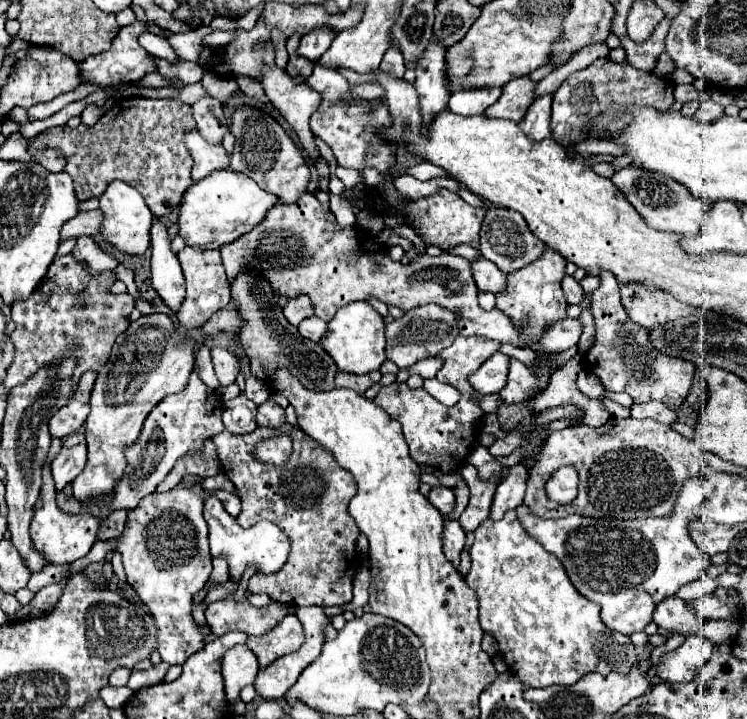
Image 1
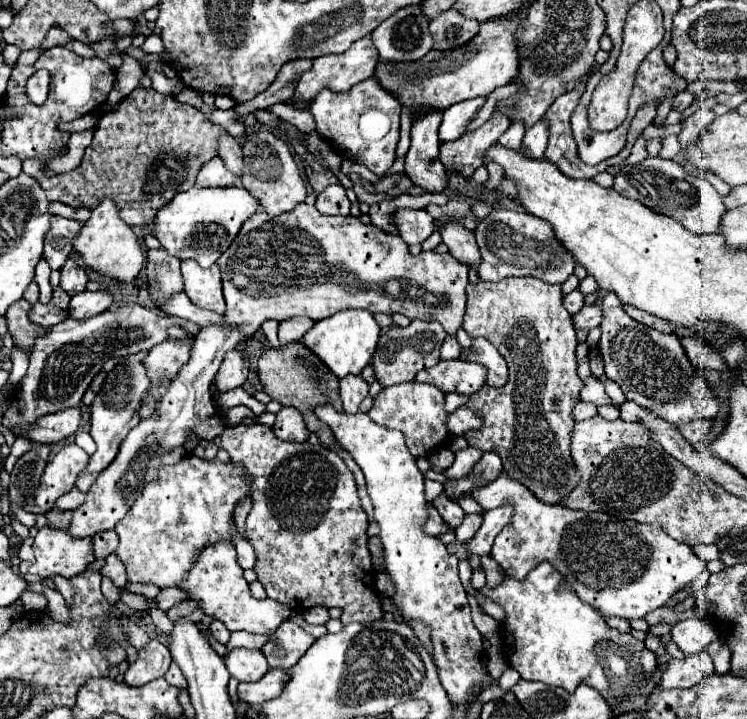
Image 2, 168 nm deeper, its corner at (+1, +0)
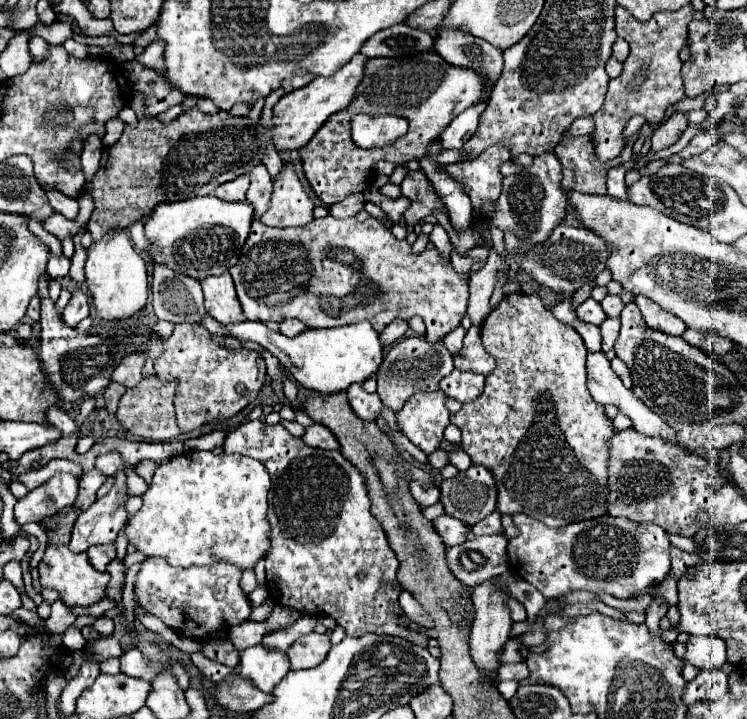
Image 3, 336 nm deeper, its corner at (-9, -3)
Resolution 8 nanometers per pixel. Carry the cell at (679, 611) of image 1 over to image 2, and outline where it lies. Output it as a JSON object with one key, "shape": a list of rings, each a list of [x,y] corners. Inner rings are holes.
{"shape":[[[700,617],[678,621],[672,627],[672,641],[684,655],[696,655],[708,649],[712,641],[718,639],[718,629]]]}

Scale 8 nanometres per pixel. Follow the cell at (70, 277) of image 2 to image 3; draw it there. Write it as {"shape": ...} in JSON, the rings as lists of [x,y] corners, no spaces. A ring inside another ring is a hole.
{"shape":[[[74,288],[70,302],[62,312],[64,324],[78,326],[78,322],[84,320],[88,314],[90,314],[90,296],[82,288]]]}

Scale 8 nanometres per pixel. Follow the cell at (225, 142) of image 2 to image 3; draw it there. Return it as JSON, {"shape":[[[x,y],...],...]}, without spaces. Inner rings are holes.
{"shape":[[[256,164],[252,170],[250,170],[250,188],[248,188],[248,202],[254,204],[256,208],[256,218],[262,216],[268,208],[268,200],[270,200],[270,194],[272,194],[272,178],[266,170],[264,164]]]}

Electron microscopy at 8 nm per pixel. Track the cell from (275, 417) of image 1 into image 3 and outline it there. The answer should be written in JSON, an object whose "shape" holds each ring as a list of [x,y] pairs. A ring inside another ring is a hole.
{"shape":[[[310,424],[304,432],[304,444],[312,448],[324,448],[324,450],[338,450],[338,440],[332,436],[332,432],[322,424]]]}

